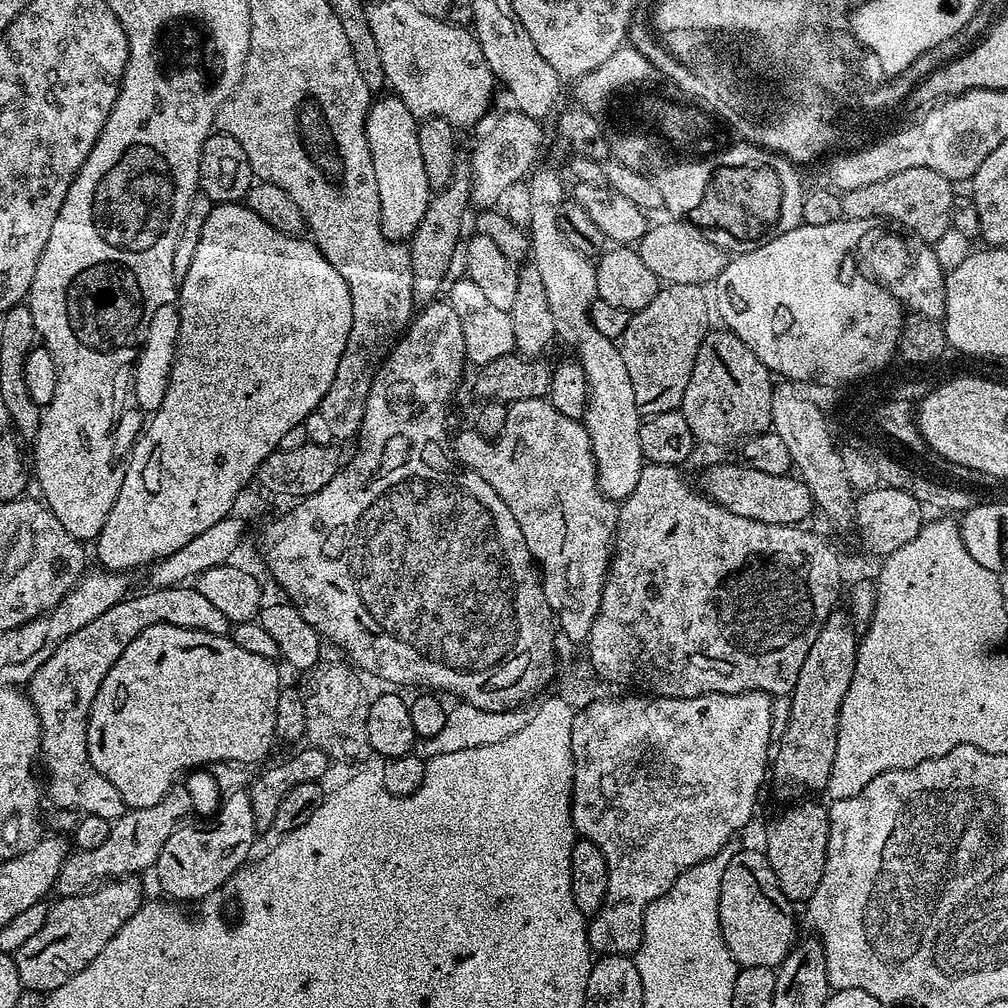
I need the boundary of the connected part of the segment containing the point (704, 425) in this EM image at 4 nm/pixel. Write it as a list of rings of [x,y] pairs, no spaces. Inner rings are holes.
[[[709,331],[704,337],[678,410],[690,426],[693,441],[736,446],[771,429],[774,376],[742,338],[719,331]]]

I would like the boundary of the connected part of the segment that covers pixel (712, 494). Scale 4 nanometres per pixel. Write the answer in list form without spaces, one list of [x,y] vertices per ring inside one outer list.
[[[742,462],[736,464],[712,464],[700,476],[698,488],[709,500],[739,514],[742,518],[754,518],[754,522],[767,524],[791,524],[800,526],[814,512],[812,495],[804,481],[792,474],[762,474],[762,470],[747,468]]]

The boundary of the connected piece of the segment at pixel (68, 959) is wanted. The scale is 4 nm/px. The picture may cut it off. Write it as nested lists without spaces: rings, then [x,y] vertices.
[[[121,876],[105,880],[99,886],[80,893],[79,896],[61,896],[48,909],[46,923],[42,930],[29,938],[14,953],[18,966],[18,978],[25,989],[39,994],[50,994],[62,986],[74,974],[86,970],[98,954],[126,926],[134,913],[145,903],[146,897],[140,889],[136,876]]]

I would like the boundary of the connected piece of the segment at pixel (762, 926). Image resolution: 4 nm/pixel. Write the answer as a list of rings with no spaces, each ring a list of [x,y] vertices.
[[[744,848],[741,852],[733,851],[729,855],[720,883],[718,918],[722,938],[740,968],[779,968],[797,939],[792,908],[793,901],[782,894],[778,878],[763,851],[755,852],[752,848]]]

